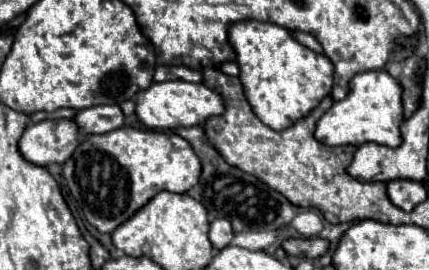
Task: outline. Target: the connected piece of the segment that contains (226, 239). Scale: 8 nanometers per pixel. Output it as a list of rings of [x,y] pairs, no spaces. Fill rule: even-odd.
[[[224,218],[214,220],[214,222],[210,224],[208,238],[210,238],[210,242],[212,242],[212,246],[214,246],[214,248],[218,248],[218,250],[226,248],[226,246],[232,242],[232,238],[234,238],[234,232],[232,232],[230,222],[228,222],[228,220],[224,220]]]

